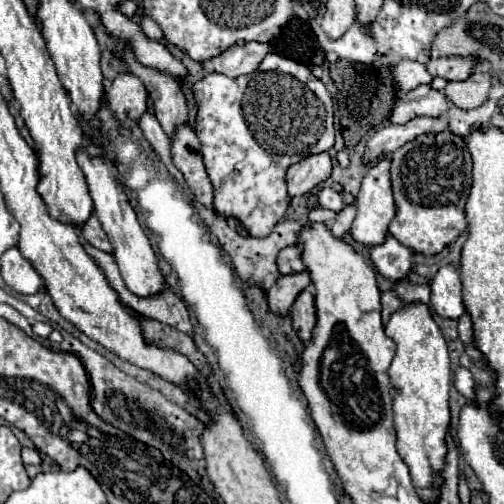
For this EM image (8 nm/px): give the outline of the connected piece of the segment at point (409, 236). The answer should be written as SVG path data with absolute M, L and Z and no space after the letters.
M442 130L436 134L422 134L406 142L392 154L392 190L396 202L396 216L390 224L390 234L414 252L436 254L466 230L464 204L472 186L472 158L464 138Z

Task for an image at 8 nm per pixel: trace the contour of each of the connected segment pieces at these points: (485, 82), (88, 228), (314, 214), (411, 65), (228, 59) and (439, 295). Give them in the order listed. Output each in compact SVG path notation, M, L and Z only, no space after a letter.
M472 74L464 82L448 82L444 94L454 106L462 110L470 110L486 102L488 90L490 90L488 74Z
M90 214L88 222L80 224L80 232L82 232L82 236L86 238L88 244L92 244L92 246L96 246L96 248L100 248L104 252L112 252L112 246L108 242L108 236L102 230L102 226L100 226L100 222L98 222L98 218L94 214Z
M312 208L310 210L310 214L308 214L308 220L310 222L330 222L330 220L334 220L334 212L332 210L326 210L326 208Z
M402 60L400 64L392 66L392 78L396 78L396 92L410 92L420 84L430 84L432 76L428 74L426 66L412 60Z
M246 42L244 46L234 44L226 52L204 62L202 66L208 72L220 72L230 78L236 78L242 74L252 74L268 52L270 52L270 46L260 42Z
M446 264L442 266L436 276L432 278L432 294L430 304L442 318L460 318L464 314L464 302L462 302L462 284L460 284L460 272L456 266Z

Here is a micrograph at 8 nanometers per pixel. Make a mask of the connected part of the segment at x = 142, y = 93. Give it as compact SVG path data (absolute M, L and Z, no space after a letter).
M124 72L114 78L112 88L106 92L106 100L118 122L124 122L126 118L138 122L146 112L148 92L134 74Z

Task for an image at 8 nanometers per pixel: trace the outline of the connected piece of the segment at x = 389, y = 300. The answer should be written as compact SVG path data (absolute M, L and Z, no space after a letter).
M388 290L388 292L384 292L384 294L382 294L380 304L382 304L382 322L386 324L386 322L388 322L388 318L390 318L390 314L392 314L392 312L396 312L404 302L396 296L396 292L394 292L394 290Z

